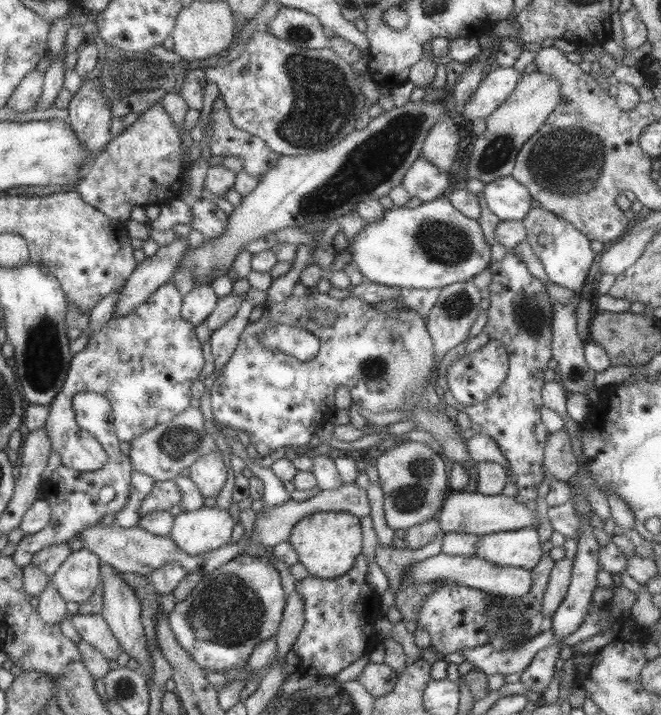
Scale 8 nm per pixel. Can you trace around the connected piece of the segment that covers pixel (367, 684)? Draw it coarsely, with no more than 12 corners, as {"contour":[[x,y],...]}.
{"contour":[[367,661],[356,679],[371,696],[393,688],[397,675]]}

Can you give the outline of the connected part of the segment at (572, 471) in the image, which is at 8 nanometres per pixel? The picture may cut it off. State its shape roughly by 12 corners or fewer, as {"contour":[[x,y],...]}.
{"contour":[[565,426],[547,436],[542,465],[566,481],[578,463]]}

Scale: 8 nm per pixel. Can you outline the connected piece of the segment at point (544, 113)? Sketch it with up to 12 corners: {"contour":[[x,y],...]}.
{"contour":[[523,72],[472,138],[468,179],[510,175],[559,103],[557,79]]}

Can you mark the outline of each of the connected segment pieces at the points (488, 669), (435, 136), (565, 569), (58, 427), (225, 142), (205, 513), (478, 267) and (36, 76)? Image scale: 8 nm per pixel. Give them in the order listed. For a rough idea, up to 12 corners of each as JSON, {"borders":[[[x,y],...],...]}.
{"borders":[[[545,630],[511,649],[465,648],[463,660],[486,675],[520,673],[553,645]],[[453,117],[429,128],[421,154],[440,171],[449,172],[459,144]],[[555,560],[541,614],[551,616],[570,583],[572,561]],[[165,282],[72,353],[45,432],[83,470],[72,397],[103,396],[121,442],[190,405],[203,366]],[[222,96],[213,101],[206,153],[237,156],[255,180],[277,164],[259,137],[231,123]],[[203,505],[174,516],[168,537],[183,552],[228,544],[227,510]],[[447,195],[391,206],[347,249],[373,284],[428,290],[492,262]],[[28,72],[5,108],[29,112],[42,92],[44,73]]]}

